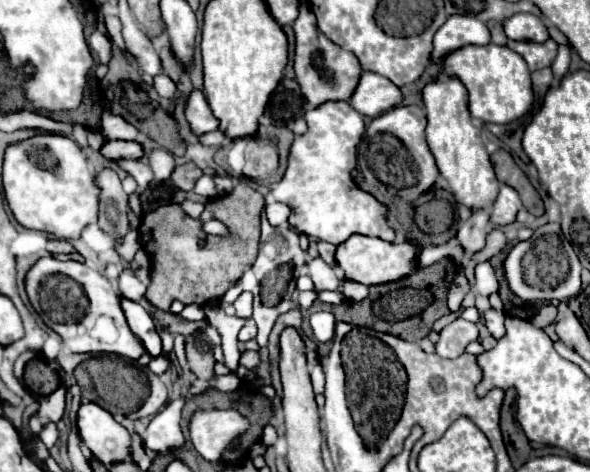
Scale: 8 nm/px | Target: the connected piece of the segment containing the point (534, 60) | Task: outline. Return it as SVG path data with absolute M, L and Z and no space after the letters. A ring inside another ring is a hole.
M508 40L508 48L518 52L528 68L534 72L534 70L540 70L540 68L546 68L554 62L556 58L556 48L558 44L554 44L554 40L546 40L542 44L536 44L536 42L516 42L516 40Z

